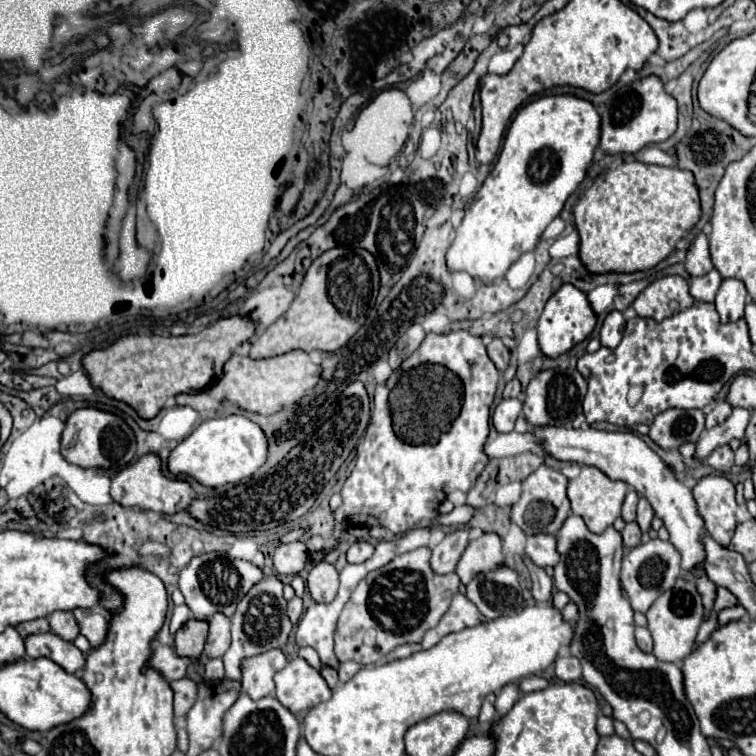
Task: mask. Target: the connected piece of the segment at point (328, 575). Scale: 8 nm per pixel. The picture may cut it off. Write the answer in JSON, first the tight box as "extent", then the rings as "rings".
{"extent":[306,563,338,603],"rings":[[[316,563],[306,579],[308,591],[316,603],[328,603],[338,591],[338,571],[330,563]]]}

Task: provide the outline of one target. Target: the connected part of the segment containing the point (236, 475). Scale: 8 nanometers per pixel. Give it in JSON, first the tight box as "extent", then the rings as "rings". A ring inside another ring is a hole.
{"extent":[168,415,268,487],"rings":[[[230,415],[204,421],[168,455],[168,471],[176,477],[192,477],[204,487],[220,487],[238,483],[258,471],[268,455],[268,439],[264,431],[242,415]]]}

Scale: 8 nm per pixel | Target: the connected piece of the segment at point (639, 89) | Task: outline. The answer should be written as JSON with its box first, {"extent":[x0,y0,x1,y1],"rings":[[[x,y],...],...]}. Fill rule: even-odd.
{"extent":[596,77,676,155],"rings":[[[644,77],[616,91],[612,101],[596,107],[600,113],[600,149],[608,155],[636,153],[648,143],[662,143],[676,131],[676,99],[664,91],[660,77]]]}

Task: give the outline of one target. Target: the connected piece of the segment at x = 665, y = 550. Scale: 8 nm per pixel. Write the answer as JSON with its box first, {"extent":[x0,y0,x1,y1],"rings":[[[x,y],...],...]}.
{"extent":[622,539,680,613],"rings":[[[650,539],[648,543],[630,549],[622,561],[622,587],[626,591],[632,609],[640,613],[646,613],[652,607],[652,603],[660,597],[660,593],[672,589],[678,575],[680,575],[680,553],[674,549],[670,541]]]}

